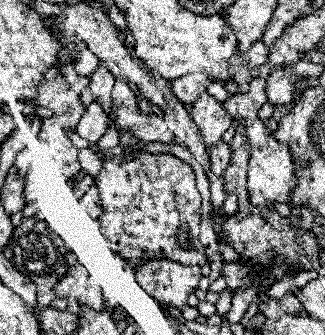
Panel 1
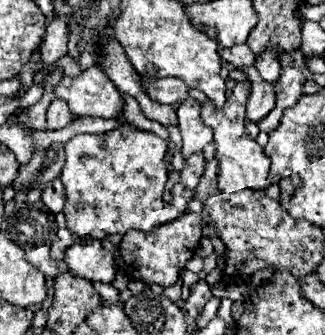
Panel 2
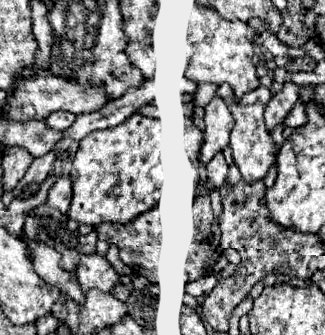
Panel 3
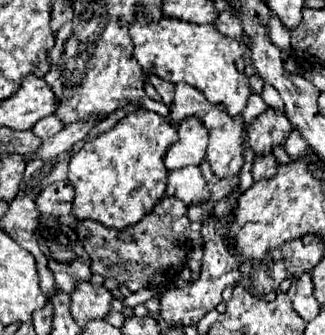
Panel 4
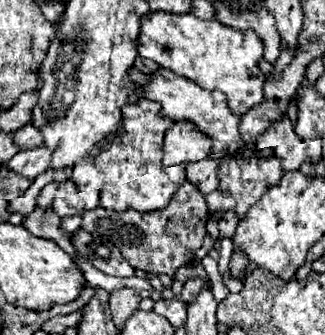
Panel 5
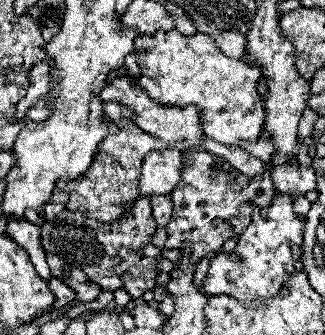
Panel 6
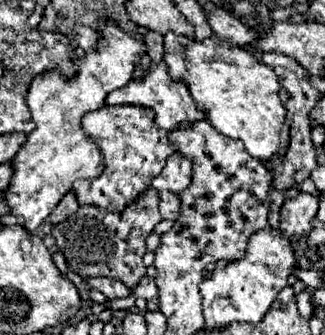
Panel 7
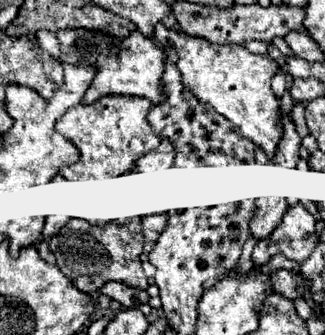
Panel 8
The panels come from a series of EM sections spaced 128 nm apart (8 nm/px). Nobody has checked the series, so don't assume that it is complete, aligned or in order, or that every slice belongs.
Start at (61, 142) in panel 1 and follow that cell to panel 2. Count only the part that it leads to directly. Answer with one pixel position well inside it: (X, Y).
(17, 135)

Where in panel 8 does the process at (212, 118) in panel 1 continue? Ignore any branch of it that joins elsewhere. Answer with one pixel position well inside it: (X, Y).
(156, 163)

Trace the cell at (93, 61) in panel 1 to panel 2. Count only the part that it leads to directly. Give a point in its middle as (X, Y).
(56, 34)

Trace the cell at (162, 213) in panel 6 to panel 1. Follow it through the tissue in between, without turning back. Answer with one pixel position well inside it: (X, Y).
(220, 155)

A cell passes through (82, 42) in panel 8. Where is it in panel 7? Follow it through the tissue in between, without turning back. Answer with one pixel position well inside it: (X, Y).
(158, 90)

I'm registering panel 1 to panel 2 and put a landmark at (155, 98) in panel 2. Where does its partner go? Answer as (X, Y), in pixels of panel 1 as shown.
(165, 101)

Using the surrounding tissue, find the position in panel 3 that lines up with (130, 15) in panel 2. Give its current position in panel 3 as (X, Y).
(134, 17)

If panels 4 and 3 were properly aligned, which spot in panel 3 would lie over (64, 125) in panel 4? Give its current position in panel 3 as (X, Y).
(66, 125)

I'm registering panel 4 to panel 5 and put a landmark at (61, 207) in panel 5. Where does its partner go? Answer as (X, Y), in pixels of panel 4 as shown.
(36, 208)

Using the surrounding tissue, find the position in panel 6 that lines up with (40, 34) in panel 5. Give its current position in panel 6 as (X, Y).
(34, 42)

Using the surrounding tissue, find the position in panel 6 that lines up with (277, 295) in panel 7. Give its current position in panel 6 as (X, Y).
(287, 276)

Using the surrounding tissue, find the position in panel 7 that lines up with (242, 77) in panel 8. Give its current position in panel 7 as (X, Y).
(254, 98)

